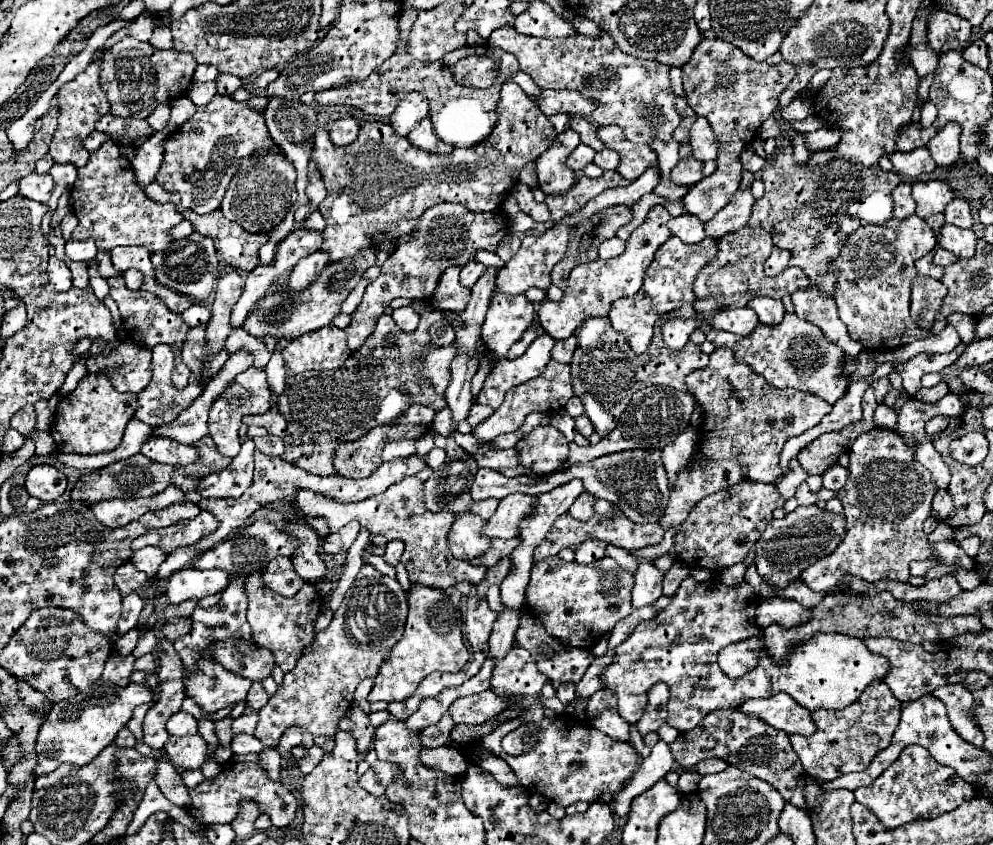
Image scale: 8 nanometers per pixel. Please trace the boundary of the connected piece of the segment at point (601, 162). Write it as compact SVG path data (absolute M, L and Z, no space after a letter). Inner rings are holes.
M602 149L602 151L596 153L596 157L594 157L592 163L596 163L598 167L602 167L606 171L606 169L616 169L618 167L618 161L620 161L620 157L616 155L616 151Z

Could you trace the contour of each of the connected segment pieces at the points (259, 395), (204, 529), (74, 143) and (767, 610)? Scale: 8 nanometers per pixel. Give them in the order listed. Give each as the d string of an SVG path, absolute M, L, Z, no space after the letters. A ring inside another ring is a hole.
M250 367L248 371L238 375L240 379L236 379L228 391L224 391L224 395L212 405L210 409L210 435L218 447L218 451L226 457L234 457L240 451L240 437L238 437L238 429L242 425L242 417L248 413L264 413L270 407L270 391L268 391L268 383L266 383L266 371L264 369L256 369ZM248 377L256 377L256 381L248 379Z
M202 511L194 519L180 521L176 525L156 529L156 531L148 531L148 533L140 535L138 539L132 541L132 551L138 551L138 549L148 547L148 545L154 545L154 547L160 547L166 555L170 555L178 547L196 545L202 537L214 533L218 529L218 525L220 523L216 521L216 517L212 513Z
M100 59L90 63L76 79L68 81L66 85L60 87L58 91L58 109L60 109L60 119L58 119L58 129L56 135L50 143L50 155L56 163L74 163L76 167L84 167L88 163L90 153L82 149L82 139L86 139L92 131L96 121L108 113L108 99L104 91L100 91L98 83L98 73L100 73Z
M782 597L764 599L756 607L756 623L760 629L766 629L770 625L792 629L810 621L810 617L812 617L812 609L804 609L804 605Z

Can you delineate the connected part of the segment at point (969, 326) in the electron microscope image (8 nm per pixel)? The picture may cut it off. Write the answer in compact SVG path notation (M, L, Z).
M956 313L956 315L950 315L950 317L948 317L948 325L956 327L956 331L960 333L960 337L962 337L964 343L972 343L972 341L974 341L976 319L972 319L972 317L968 317L968 315Z

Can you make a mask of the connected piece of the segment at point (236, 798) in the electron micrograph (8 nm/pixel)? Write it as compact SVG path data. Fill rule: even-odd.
M234 763L232 767L224 767L216 779L206 779L198 787L188 789L188 795L190 795L188 813L200 825L230 823L238 815L238 807L242 799L256 799L256 803L260 803L262 813L268 813L274 827L278 829L288 829L298 809L296 795L282 783L272 783L268 775L264 775L264 769L260 769L258 763Z

